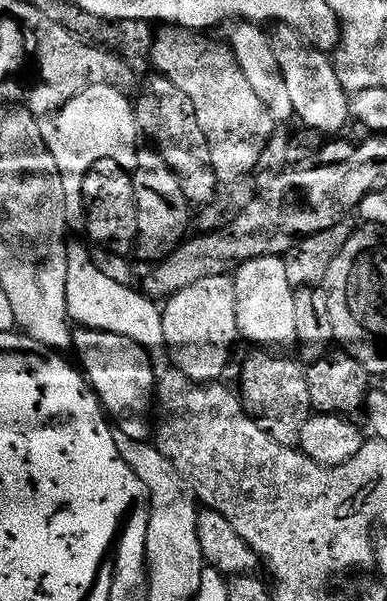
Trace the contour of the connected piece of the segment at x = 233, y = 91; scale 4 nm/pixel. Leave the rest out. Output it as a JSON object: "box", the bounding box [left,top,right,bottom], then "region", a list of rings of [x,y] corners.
{"box":[149,28,277,183],"region":[[[160,28],[155,34],[149,61],[155,64],[154,72],[158,76],[167,77],[189,95],[197,111],[197,123],[209,141],[217,181],[239,183],[246,173],[254,174],[258,170],[259,161],[268,152],[271,137],[277,131],[277,122],[267,105],[253,92],[249,79],[245,79],[235,52],[224,42],[222,45],[207,37],[210,36],[193,29]]]}

